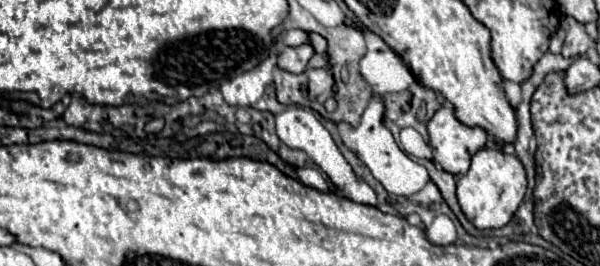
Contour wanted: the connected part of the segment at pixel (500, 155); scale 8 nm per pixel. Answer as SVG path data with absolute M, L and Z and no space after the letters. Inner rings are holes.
M480 149L472 157L466 175L456 183L456 197L462 213L476 229L500 229L508 225L526 193L526 171L522 163L502 149Z

